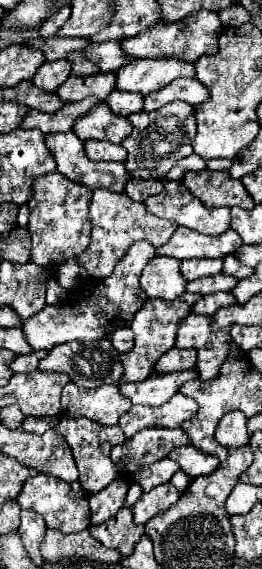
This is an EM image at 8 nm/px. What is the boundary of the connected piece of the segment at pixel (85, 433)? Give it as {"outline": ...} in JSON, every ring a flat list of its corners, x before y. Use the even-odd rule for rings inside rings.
{"outline":[[62,416,58,420,58,424,54,426,54,430,58,430,58,434,62,434,66,438,68,446,72,448,72,454,74,454,74,460,76,460,76,466,80,472,78,480,88,494,96,494,98,490,104,490,110,482,114,482,118,478,118,468,110,460,110,450,114,444,120,444,126,440,120,426,102,426,102,424,92,422,88,418]]}

